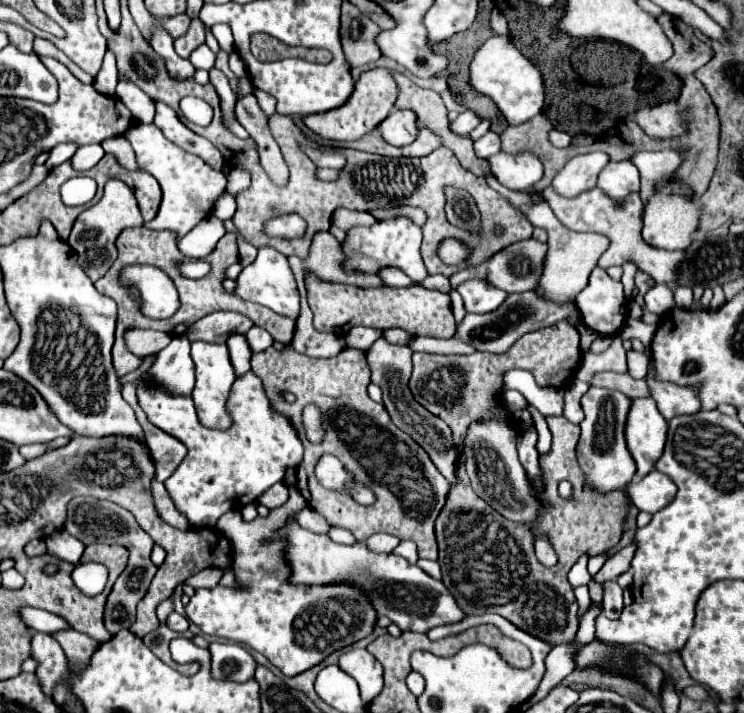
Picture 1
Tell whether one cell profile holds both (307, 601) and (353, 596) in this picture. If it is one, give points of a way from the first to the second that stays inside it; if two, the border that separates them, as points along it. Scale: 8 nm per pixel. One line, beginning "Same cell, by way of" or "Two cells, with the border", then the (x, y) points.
Same cell, by way of (319, 593)

